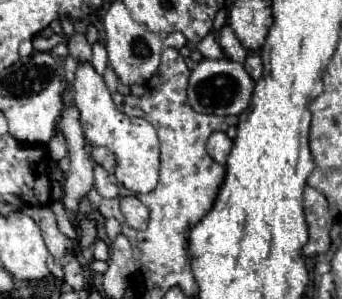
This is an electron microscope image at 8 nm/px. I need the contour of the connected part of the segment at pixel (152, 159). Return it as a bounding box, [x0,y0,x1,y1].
[73,62,159,194]

